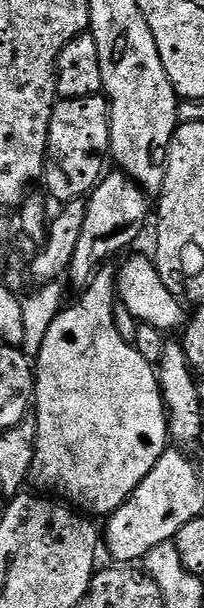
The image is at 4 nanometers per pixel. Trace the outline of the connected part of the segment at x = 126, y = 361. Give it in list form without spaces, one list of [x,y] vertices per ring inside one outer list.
[[[99,272],[92,282],[85,287],[84,292],[81,294],[83,297],[75,305],[67,304],[48,328],[42,350],[36,358],[36,388],[32,400],[36,409],[38,405],[35,461],[30,471],[32,485],[34,483],[35,487],[38,488],[34,488],[35,490],[46,495],[53,495],[55,498],[77,507],[86,515],[95,515],[94,513],[111,515],[115,513],[133,495],[142,480],[156,467],[162,453],[168,448],[168,410],[166,404],[162,401],[162,389],[158,385],[158,374],[155,366],[144,359],[133,344],[125,342],[123,336],[117,330],[117,321],[114,318],[114,305],[116,302],[115,274],[113,272],[104,272]]]

